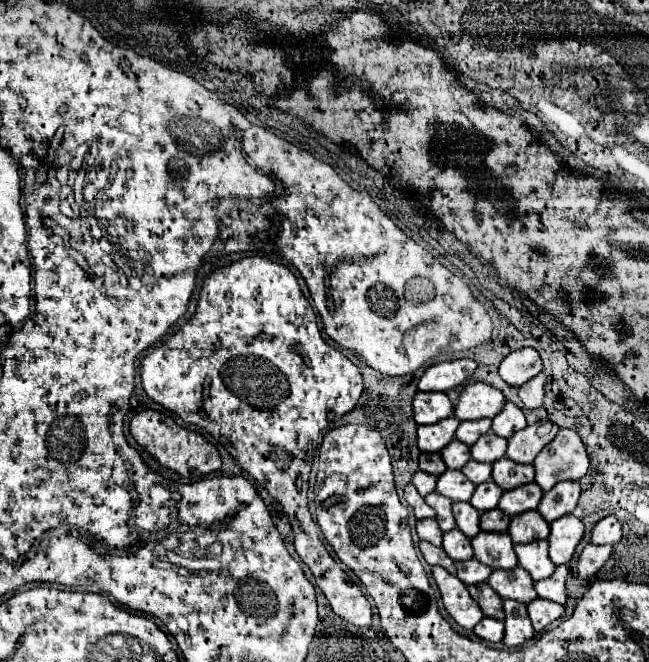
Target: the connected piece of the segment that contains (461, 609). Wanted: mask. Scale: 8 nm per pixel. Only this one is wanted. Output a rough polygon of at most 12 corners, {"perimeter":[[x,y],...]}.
{"perimeter":[[444,568],[432,576],[446,612],[466,630],[482,618],[466,584]]}

